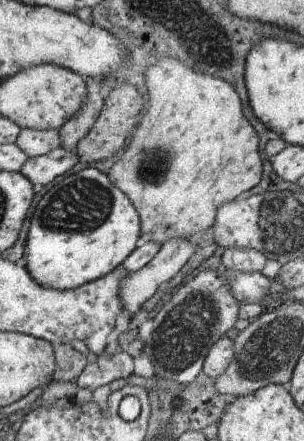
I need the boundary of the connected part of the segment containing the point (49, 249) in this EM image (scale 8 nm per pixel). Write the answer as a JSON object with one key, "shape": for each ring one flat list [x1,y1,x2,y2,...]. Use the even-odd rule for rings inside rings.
{"shape":[[95,167,64,176,42,196,26,242,26,270,44,288,74,290,110,274,136,248,141,222,132,201]]}

